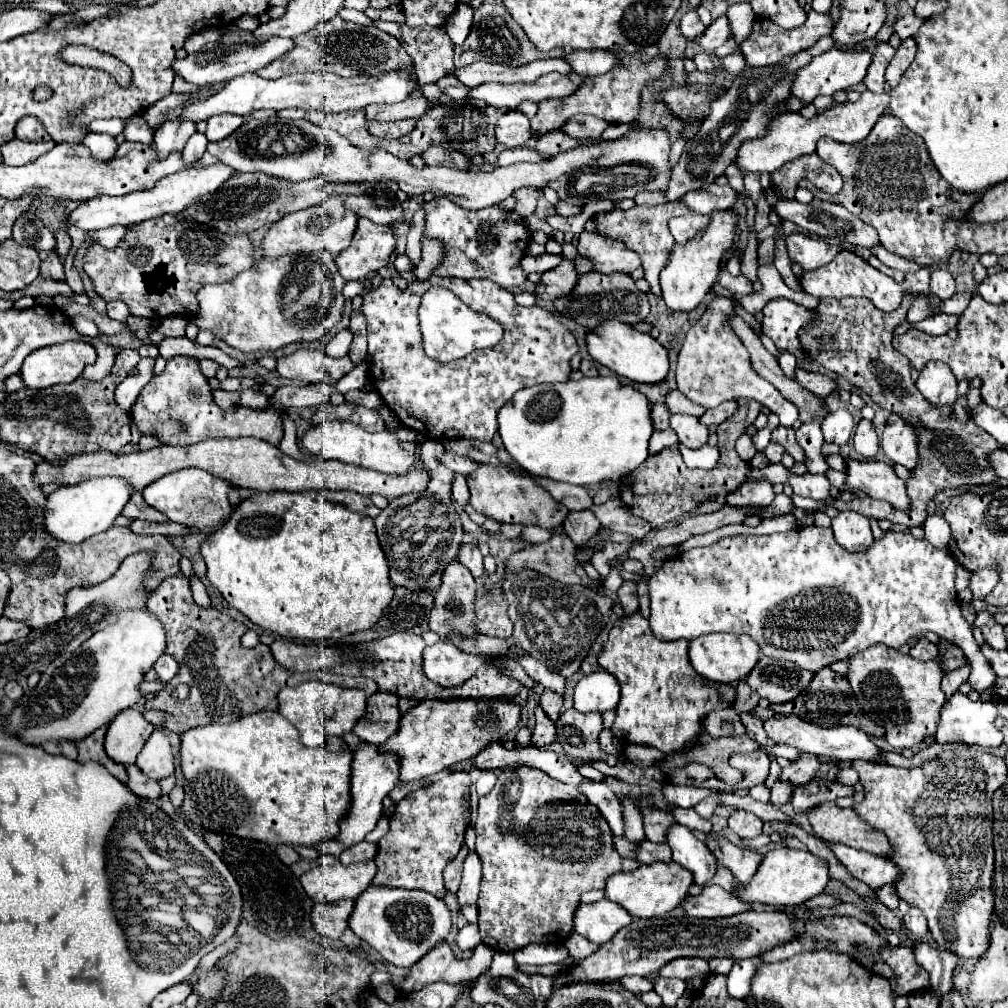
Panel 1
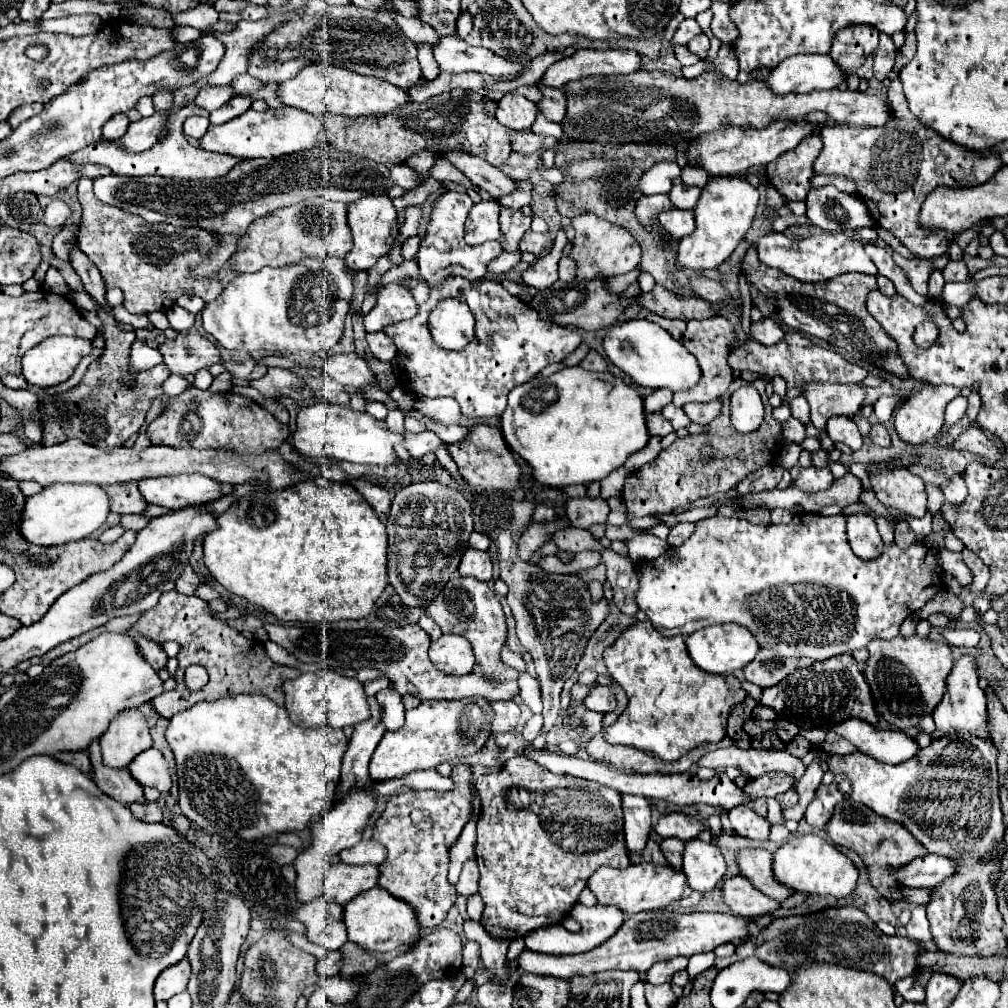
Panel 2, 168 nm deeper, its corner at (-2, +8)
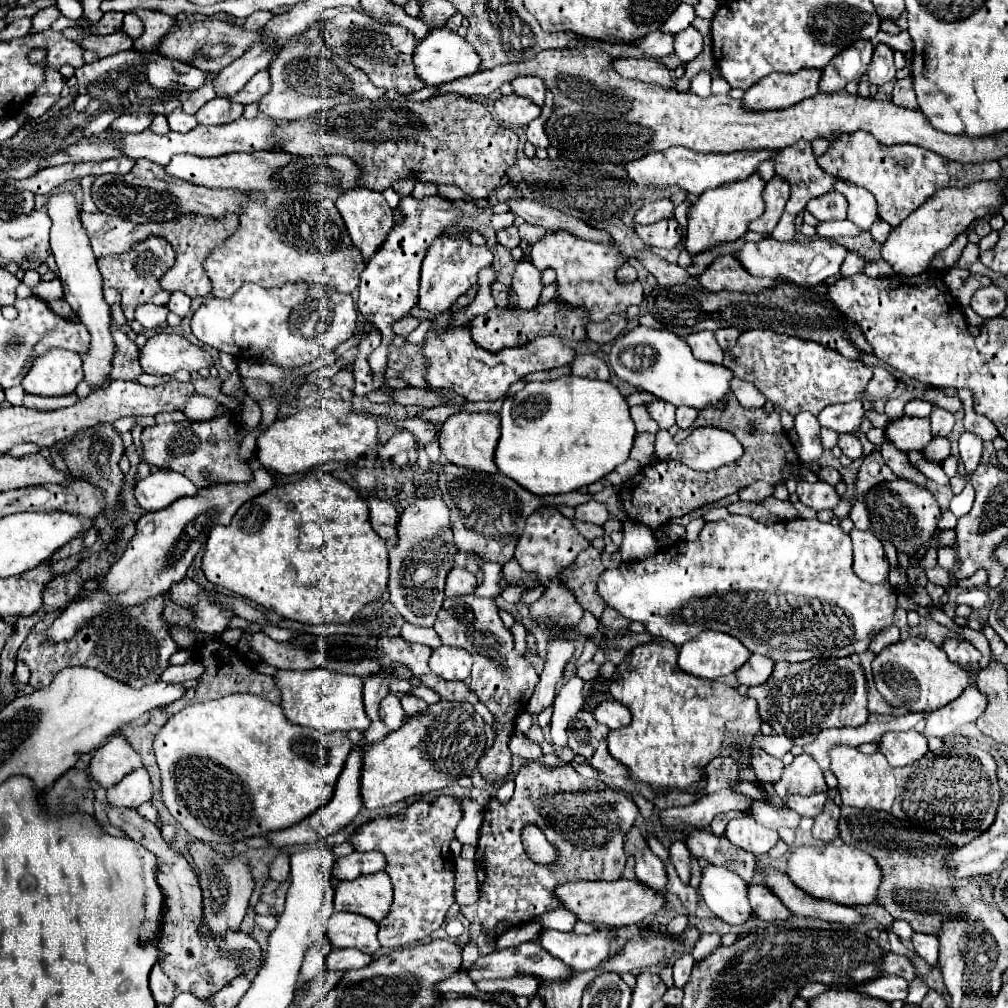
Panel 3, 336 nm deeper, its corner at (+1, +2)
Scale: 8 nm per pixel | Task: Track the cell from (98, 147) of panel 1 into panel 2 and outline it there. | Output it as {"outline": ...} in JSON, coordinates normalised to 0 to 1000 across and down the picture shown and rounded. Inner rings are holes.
{"outline":[[[115,113],[111,115],[105,123],[103,123],[103,129],[101,129],[101,135],[103,137],[119,137],[129,125],[129,119],[125,113]]]}

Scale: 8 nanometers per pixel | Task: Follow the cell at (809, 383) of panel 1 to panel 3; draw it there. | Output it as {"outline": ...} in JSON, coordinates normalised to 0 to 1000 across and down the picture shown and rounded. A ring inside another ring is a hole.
{"outline":[[[761,325],[737,329],[729,345],[719,349],[717,361],[727,369],[727,375],[749,381],[763,399],[781,407],[785,413],[797,407],[811,413],[822,401],[852,397],[866,373],[866,367],[852,357],[842,357],[805,337],[777,333]]]}

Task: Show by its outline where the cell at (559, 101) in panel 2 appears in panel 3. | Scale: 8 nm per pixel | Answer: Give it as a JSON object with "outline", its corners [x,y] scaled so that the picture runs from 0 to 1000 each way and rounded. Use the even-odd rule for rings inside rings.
{"outline":[[[517,75],[517,77],[511,77],[507,83],[509,83],[509,89],[511,89],[513,95],[525,97],[525,99],[529,99],[529,103],[539,107],[539,103],[541,103],[541,83],[539,83],[537,77]]]}

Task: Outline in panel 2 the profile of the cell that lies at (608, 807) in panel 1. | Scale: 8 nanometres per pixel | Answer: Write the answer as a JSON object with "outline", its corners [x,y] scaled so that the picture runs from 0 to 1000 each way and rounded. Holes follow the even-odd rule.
{"outline":[[[617,790],[619,800],[619,827],[621,827],[621,841],[625,845],[637,845],[645,831],[647,823],[647,810],[645,810],[645,796],[635,790]]]}

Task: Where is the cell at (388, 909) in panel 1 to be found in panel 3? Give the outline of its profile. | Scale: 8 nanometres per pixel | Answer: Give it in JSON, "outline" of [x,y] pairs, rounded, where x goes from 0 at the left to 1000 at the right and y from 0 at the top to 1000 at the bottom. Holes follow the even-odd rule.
{"outline":[[[332,905],[322,917],[324,929],[332,940],[354,940],[372,946],[378,937],[374,933],[374,915],[348,905]]]}

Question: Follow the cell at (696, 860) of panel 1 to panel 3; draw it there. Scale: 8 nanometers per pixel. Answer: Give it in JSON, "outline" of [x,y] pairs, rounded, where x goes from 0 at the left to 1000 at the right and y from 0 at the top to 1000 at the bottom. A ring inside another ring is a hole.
{"outline":[[[701,857],[695,861],[691,885],[703,903],[721,917],[737,917],[745,909],[739,873],[717,859]]]}

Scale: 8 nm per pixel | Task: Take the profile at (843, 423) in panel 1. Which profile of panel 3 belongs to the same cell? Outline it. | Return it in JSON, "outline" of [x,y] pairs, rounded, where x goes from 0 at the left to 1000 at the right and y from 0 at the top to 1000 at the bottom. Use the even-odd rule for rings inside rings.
{"outline":[[[834,431],[830,442],[834,444],[834,448],[836,448],[838,452],[842,452],[842,454],[846,454],[846,456],[852,456],[852,454],[856,452],[854,438],[852,438],[848,433],[844,433],[844,431]]]}

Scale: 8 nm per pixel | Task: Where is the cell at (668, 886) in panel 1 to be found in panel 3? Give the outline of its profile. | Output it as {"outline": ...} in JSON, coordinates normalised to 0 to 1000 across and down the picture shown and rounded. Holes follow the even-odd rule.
{"outline":[[[608,873],[608,875],[563,875],[551,883],[551,889],[559,893],[559,899],[572,907],[574,913],[600,919],[600,921],[616,921],[626,917],[636,917],[642,909],[652,907],[656,901],[660,901],[662,893],[658,885],[646,883],[642,877],[634,873]]]}

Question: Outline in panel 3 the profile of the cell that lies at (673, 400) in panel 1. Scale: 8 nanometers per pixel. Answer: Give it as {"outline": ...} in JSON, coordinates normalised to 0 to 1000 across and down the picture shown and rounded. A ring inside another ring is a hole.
{"outline":[[[640,401],[628,403],[626,405],[626,413],[628,413],[628,419],[632,423],[632,429],[652,429],[654,427],[650,423],[650,417],[644,413],[644,407],[642,407]]]}

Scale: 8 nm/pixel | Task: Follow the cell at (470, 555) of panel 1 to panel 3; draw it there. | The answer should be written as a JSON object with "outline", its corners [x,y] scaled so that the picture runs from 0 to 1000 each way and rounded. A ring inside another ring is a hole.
{"outline":[[[449,563],[443,571],[441,589],[443,591],[455,591],[455,589],[469,589],[475,581],[473,571],[461,563]]]}

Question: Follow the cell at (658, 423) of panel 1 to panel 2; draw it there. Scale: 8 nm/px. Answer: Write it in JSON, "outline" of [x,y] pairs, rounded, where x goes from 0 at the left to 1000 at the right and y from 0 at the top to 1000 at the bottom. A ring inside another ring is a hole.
{"outline":[[[655,409],[643,411],[643,413],[641,413],[641,421],[643,421],[643,431],[645,431],[645,433],[655,433],[655,435],[659,435],[661,431],[665,431],[665,429],[669,427],[669,425],[665,423],[665,419],[663,419],[661,415],[657,415]]]}

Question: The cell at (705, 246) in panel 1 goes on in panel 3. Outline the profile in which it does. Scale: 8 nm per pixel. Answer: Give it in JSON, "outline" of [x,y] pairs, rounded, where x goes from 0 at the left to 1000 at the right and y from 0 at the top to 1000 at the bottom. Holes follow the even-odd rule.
{"outline":[[[747,173],[743,179],[729,181],[729,183],[717,183],[713,187],[707,187],[705,190],[697,190],[682,208],[682,238],[680,246],[684,254],[691,254],[699,248],[705,248],[713,242],[723,242],[733,236],[743,228],[743,220],[753,216],[759,208],[755,190],[759,187],[759,181]]]}

